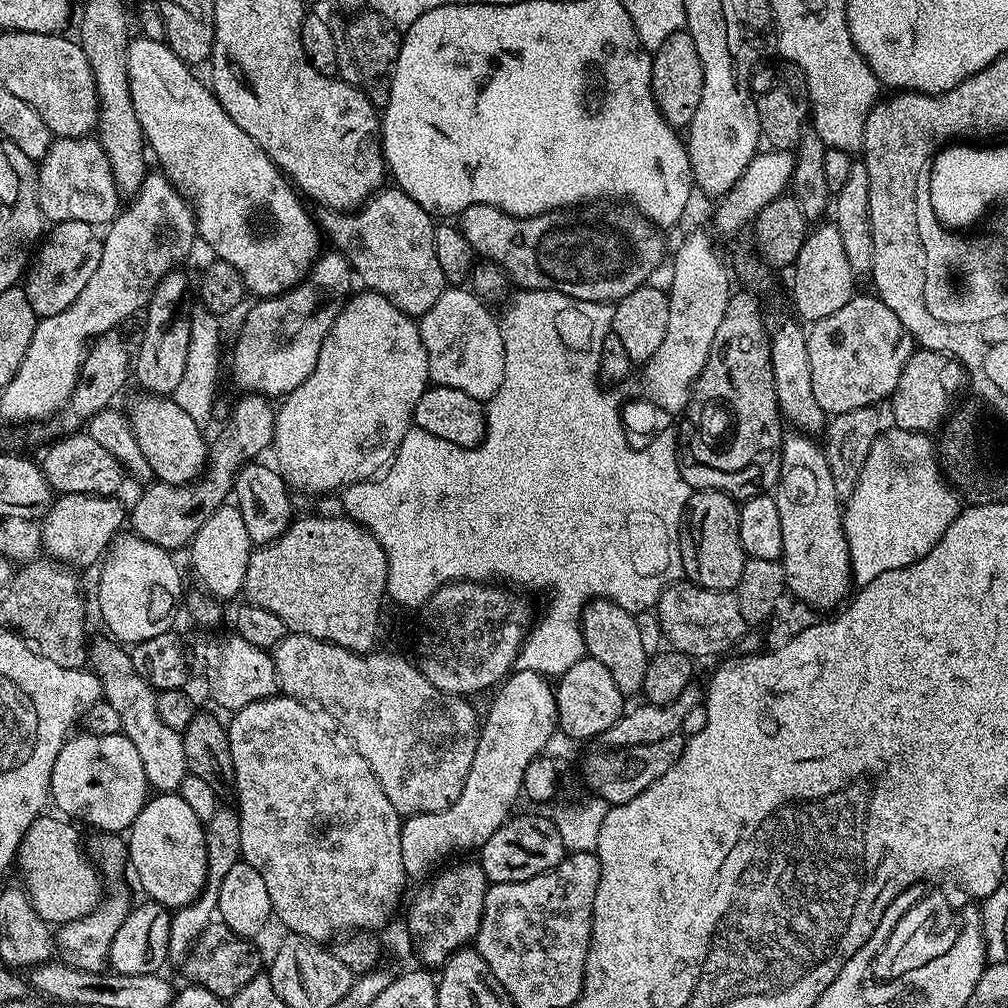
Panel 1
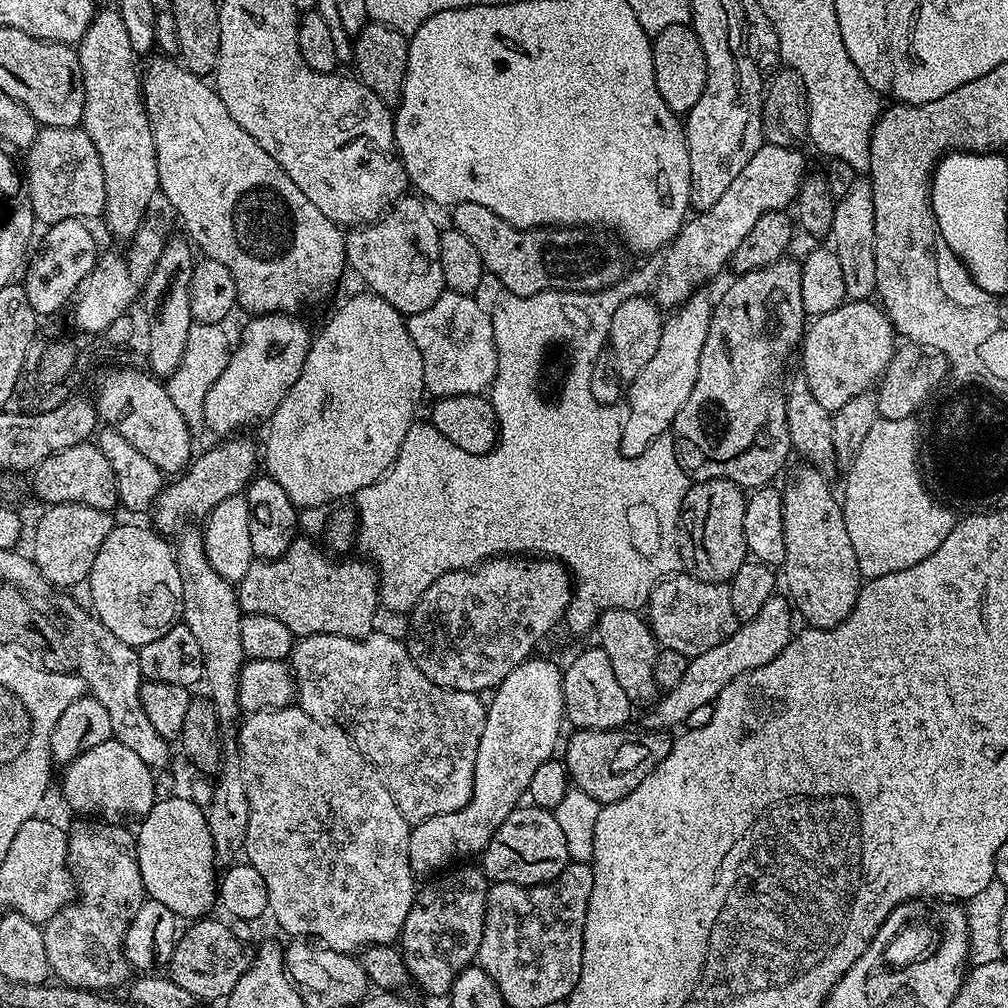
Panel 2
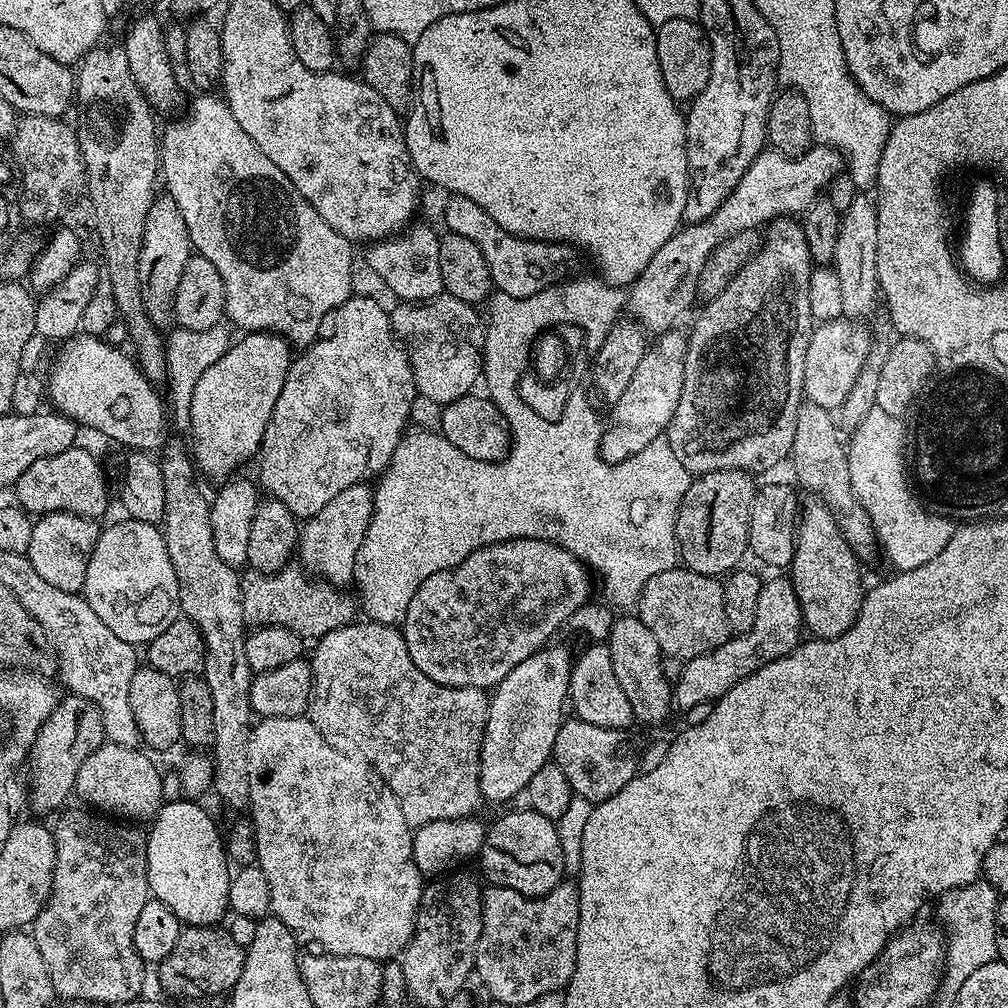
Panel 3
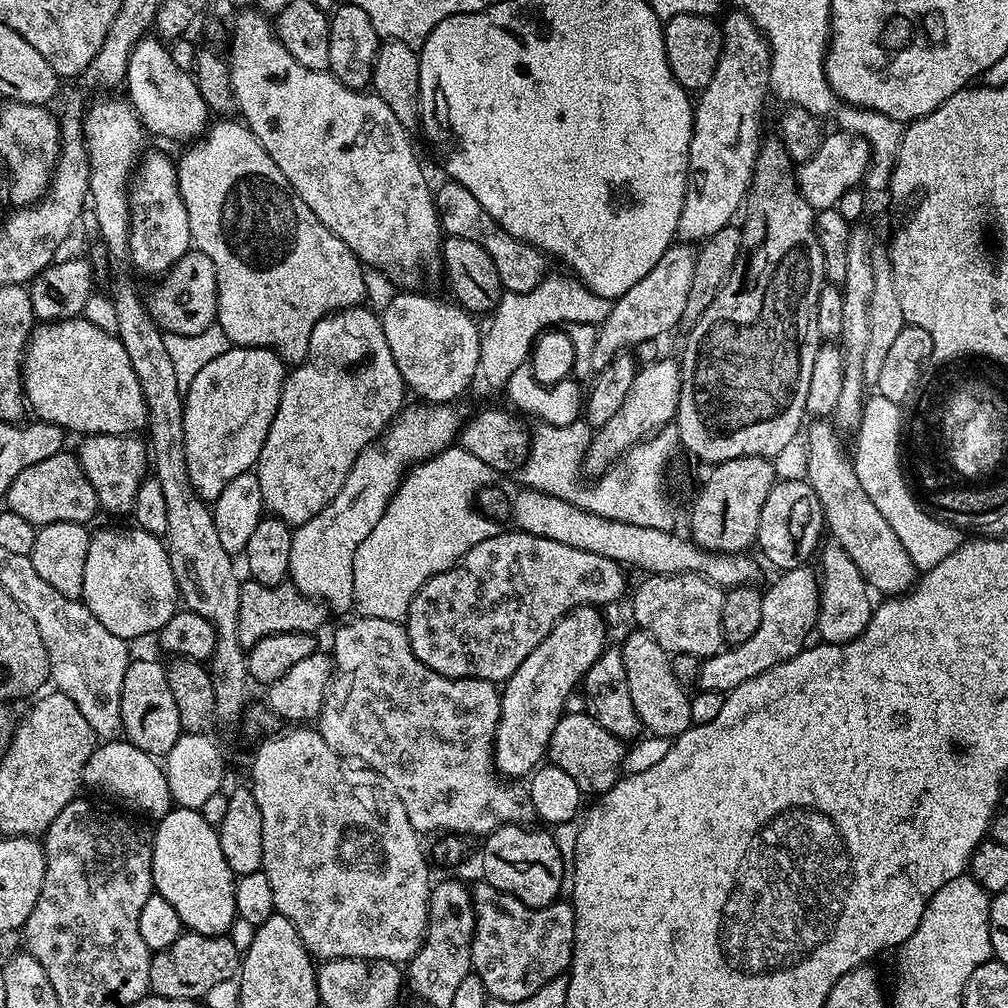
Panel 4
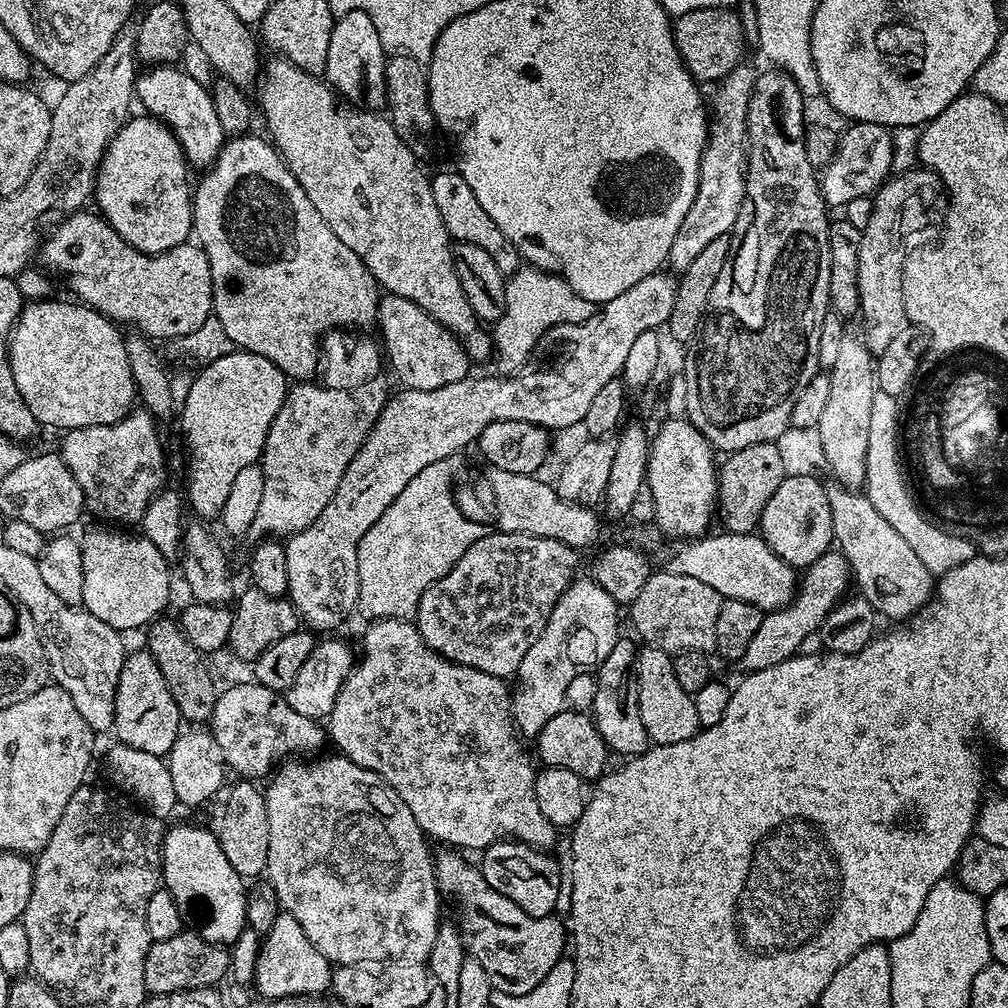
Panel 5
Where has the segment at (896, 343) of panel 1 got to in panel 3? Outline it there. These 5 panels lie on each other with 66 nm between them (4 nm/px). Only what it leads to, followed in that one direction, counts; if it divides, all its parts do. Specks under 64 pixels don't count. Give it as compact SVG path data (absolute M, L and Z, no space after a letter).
M841 318L817 323L812 329L812 347L806 354L806 374L804 375L804 393L811 404L822 406L828 411L839 410L846 402L846 394L858 376L872 349L874 339L867 323L856 318Z

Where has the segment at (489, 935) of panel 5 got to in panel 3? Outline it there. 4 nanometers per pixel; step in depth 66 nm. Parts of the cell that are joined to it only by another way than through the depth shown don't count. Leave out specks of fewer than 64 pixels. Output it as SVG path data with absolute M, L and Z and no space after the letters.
M561 882L544 896L523 896L518 890L488 886L483 889L481 906L481 940L477 946L475 975L480 975L484 988L500 1004L527 1006L551 992L559 992L574 974L578 950L580 890L575 883Z

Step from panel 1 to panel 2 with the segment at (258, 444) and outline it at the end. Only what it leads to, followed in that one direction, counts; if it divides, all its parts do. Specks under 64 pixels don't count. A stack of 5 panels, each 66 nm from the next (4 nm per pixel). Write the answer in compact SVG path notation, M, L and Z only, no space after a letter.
M236 434L231 438L221 439L219 443L217 448L208 448L201 456L199 453L189 463L186 471L173 479L176 480L173 484L172 481L165 483L150 512L155 531L161 534L169 534L168 532L172 531L175 533L189 522L196 522L196 519L199 521L207 517L212 508L218 506L218 502L222 502L222 498L241 495L253 477L257 475L257 441L255 444L248 434Z

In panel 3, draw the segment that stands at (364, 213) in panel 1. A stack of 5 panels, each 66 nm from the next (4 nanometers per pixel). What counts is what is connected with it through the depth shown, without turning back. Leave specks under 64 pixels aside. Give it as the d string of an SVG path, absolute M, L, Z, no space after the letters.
M412 222L403 230L367 245L364 260L368 268L393 292L400 302L432 300L444 292L442 270L438 270L438 246L440 236L428 224Z

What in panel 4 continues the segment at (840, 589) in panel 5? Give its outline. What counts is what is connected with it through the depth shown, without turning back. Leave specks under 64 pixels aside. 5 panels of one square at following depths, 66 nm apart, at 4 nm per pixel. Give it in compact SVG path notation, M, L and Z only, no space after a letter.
M801 566L781 571L770 588L762 592L762 622L746 642L725 647L716 656L701 663L698 688L701 692L733 692L738 685L794 658L804 648L806 633L816 627L816 612L820 609L820 586L815 571Z

